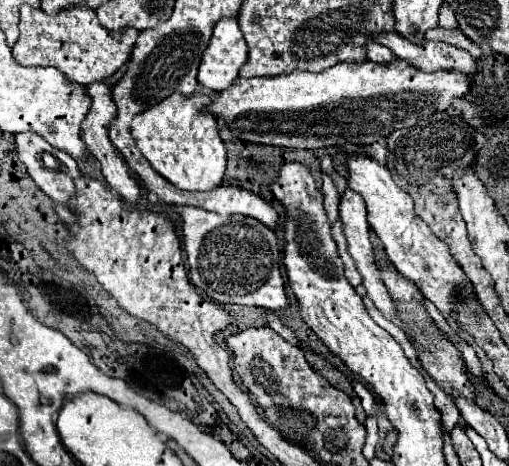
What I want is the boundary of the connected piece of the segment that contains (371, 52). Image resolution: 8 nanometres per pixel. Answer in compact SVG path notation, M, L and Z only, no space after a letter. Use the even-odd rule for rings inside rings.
M370 43L370 47L366 47L366 57L370 61L376 61L376 63L390 63L394 59L394 53L384 45Z

